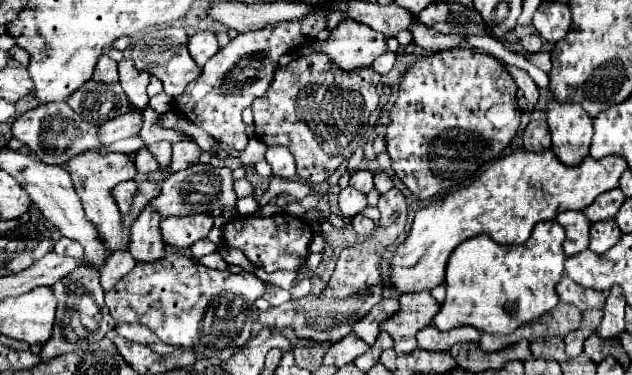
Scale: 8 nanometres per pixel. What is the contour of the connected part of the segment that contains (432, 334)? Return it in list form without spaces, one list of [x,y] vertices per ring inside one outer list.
[[[430,325],[416,333],[416,341],[418,341],[418,347],[428,351],[448,351],[454,343],[460,343],[460,341],[478,343],[480,333],[478,329],[470,329],[470,327],[458,327],[458,329],[450,329],[442,333],[434,325]]]

